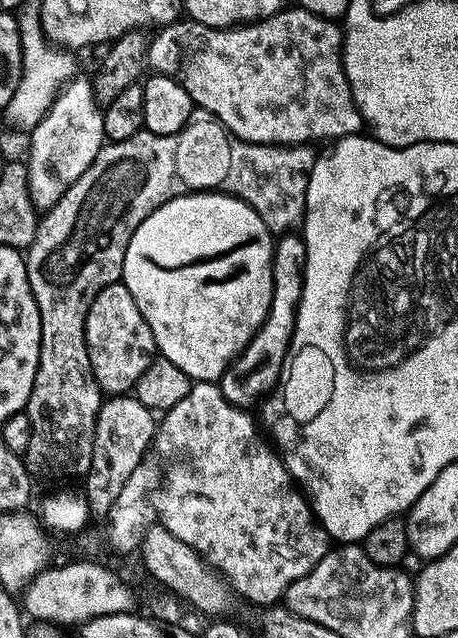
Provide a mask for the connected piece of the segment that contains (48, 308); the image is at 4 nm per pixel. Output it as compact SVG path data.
M209 116L202 119L202 122L190 121L188 126L174 134L153 134L142 128L127 140L102 146L91 168L87 168L87 172L83 172L83 176L79 176L71 188L67 188L65 195L51 209L40 215L35 240L25 254L31 292L35 296L35 304L39 304L41 351L27 407L31 420L31 444L27 444L23 455L25 467L38 479L81 480L89 473L103 391L97 386L85 343L87 312L103 288L121 281L127 244L131 244L135 228L139 228L139 224L143 224L151 212L185 194L220 192L243 200L256 212L259 220L267 224L270 234L274 236L296 231L304 223L309 173L318 159L318 155L313 154L314 147L309 144L268 146L244 142L242 138L236 138L222 122Z

